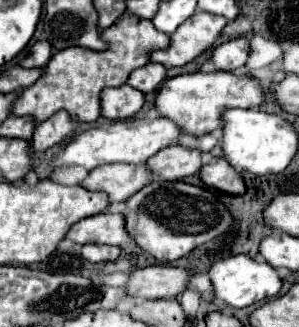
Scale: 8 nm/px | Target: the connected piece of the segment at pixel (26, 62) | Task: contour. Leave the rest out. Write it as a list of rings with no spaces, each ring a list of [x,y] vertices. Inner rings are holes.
[[[36,41],[30,49],[30,53],[20,61],[20,67],[32,69],[32,67],[44,67],[48,63],[48,59],[52,57],[52,47],[46,41]]]

